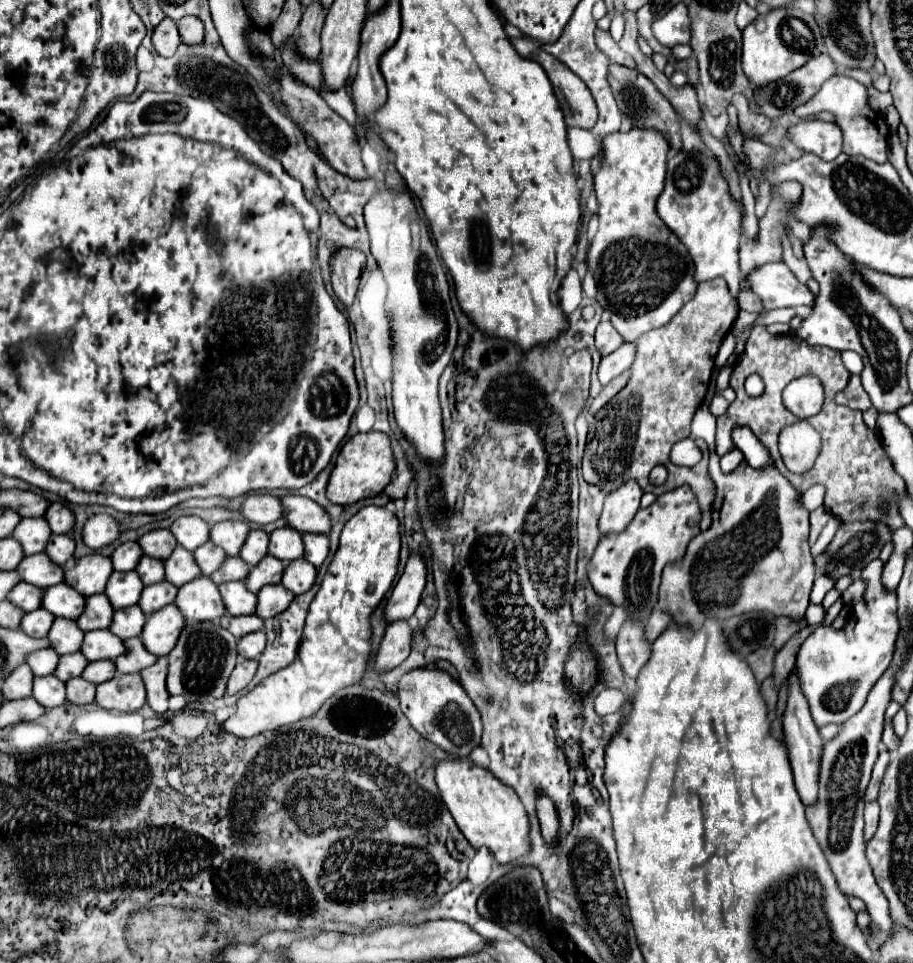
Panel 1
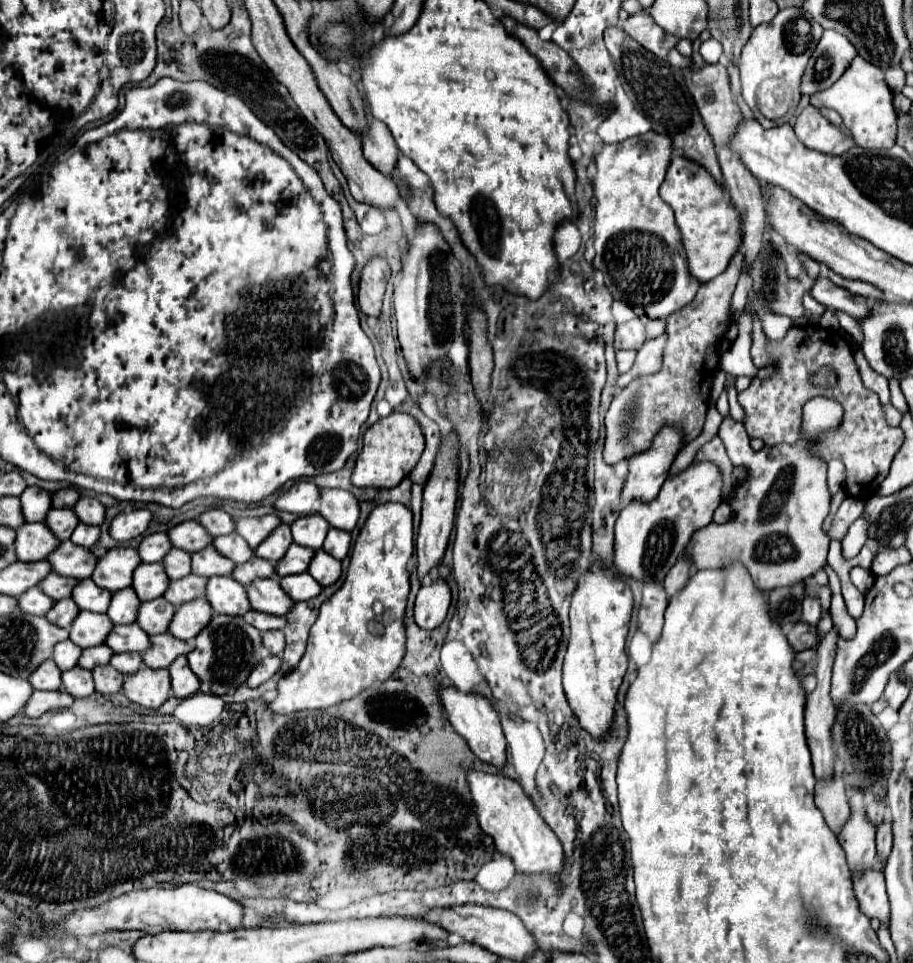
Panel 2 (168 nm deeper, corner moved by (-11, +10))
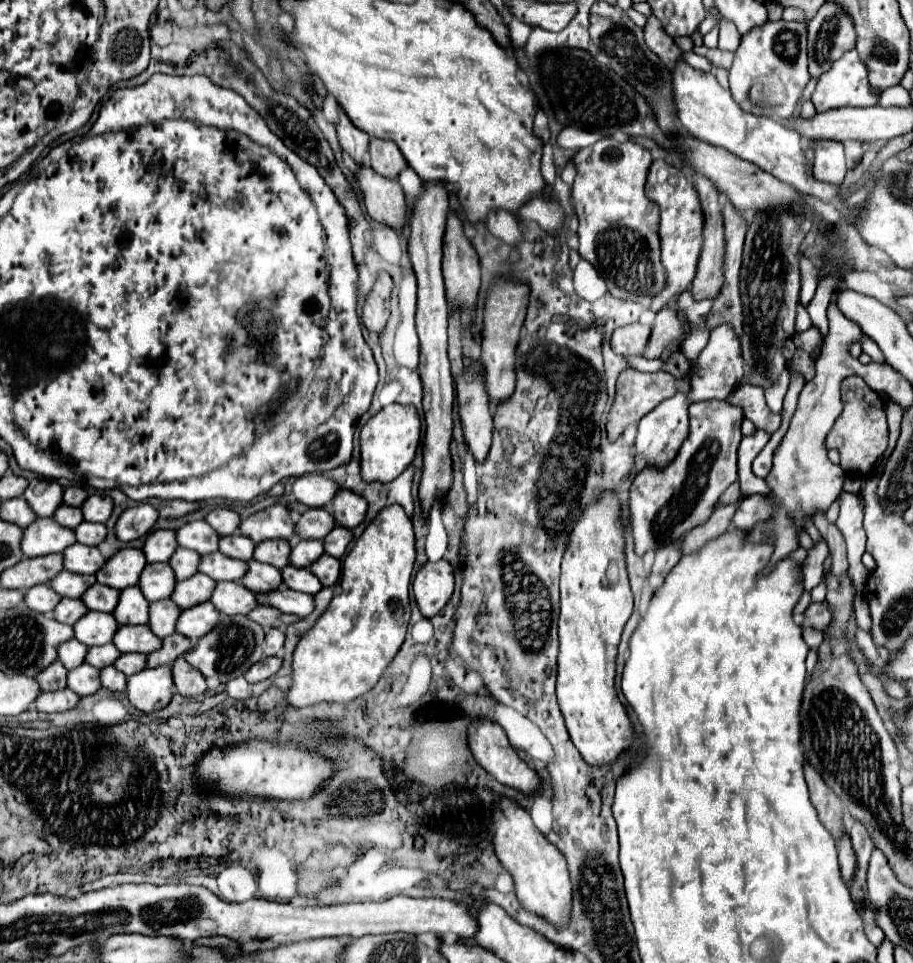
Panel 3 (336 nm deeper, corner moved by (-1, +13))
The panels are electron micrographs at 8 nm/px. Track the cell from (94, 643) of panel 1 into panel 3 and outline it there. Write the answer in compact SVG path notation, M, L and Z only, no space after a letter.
M136 625L136 627L120 627L114 635L114 645L122 653L152 653L160 649L162 639L152 635L152 629L148 625Z

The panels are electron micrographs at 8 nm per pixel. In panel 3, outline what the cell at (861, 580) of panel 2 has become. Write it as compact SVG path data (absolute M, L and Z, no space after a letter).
M842 493L838 503L840 503L840 515L838 515L836 525L842 531L846 539L846 547L848 547L848 561L850 561L848 575L854 581L856 591L862 593L868 579L868 569L862 565L862 555L866 551L866 535L864 535L864 525L862 525L864 507L858 495L854 493Z

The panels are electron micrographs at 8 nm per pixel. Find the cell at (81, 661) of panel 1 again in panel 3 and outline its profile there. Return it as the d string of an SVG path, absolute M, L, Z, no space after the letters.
M108 643L108 645L100 645L100 647L90 647L88 655L86 655L86 663L98 667L98 669L104 669L108 665L114 665L114 661L120 657L122 653L116 649L114 643Z

